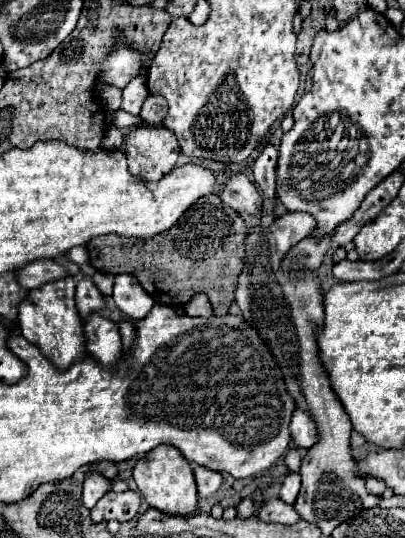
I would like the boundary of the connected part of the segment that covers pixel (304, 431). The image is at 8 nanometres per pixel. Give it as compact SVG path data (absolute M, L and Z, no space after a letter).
M296 409L294 411L292 423L290 423L290 431L292 431L292 439L294 439L296 447L300 447L300 449L308 449L308 447L312 447L320 439L318 425L302 409Z

